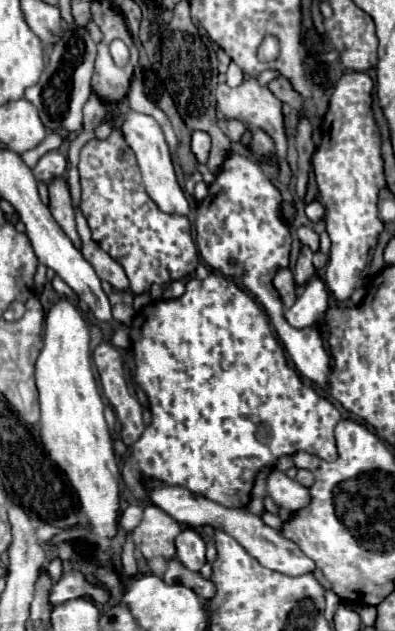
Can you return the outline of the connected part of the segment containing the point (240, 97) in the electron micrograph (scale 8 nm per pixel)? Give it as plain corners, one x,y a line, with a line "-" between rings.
253,78
245,80
243,84
235,86
235,88
229,88
227,84
219,84
217,88
217,108
221,110
221,114
225,116
225,120
241,120
245,126
249,126
249,130
243,134
241,138
241,144
249,144
251,140
251,132
253,130
263,130
267,132
273,142
275,142
275,160
283,160
287,156
287,136
283,138
283,112
281,112
281,102
271,94
271,90
267,86
259,86

